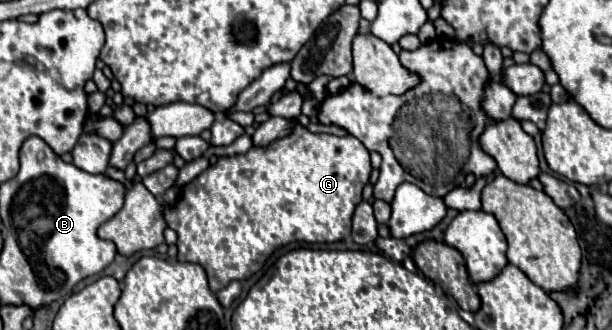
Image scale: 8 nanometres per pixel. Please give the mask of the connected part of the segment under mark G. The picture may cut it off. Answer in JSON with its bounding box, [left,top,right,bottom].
[164,121,370,293]

